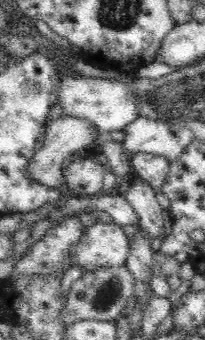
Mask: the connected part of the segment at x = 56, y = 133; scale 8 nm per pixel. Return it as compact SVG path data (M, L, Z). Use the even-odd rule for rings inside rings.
M62 116L50 121L46 129L42 149L37 150L29 164L29 176L46 186L63 190L65 185L64 171L61 168L62 161L84 149L87 152L96 150L96 142L100 136L100 130L89 121L81 118Z

